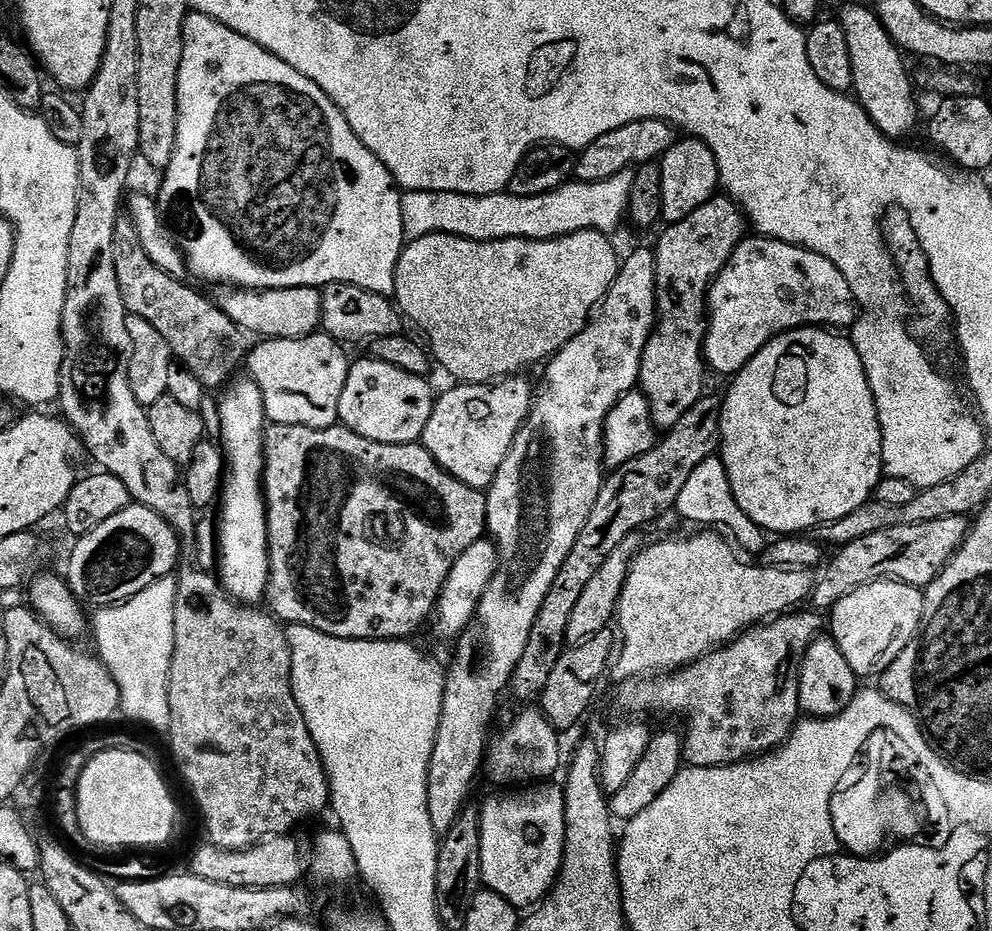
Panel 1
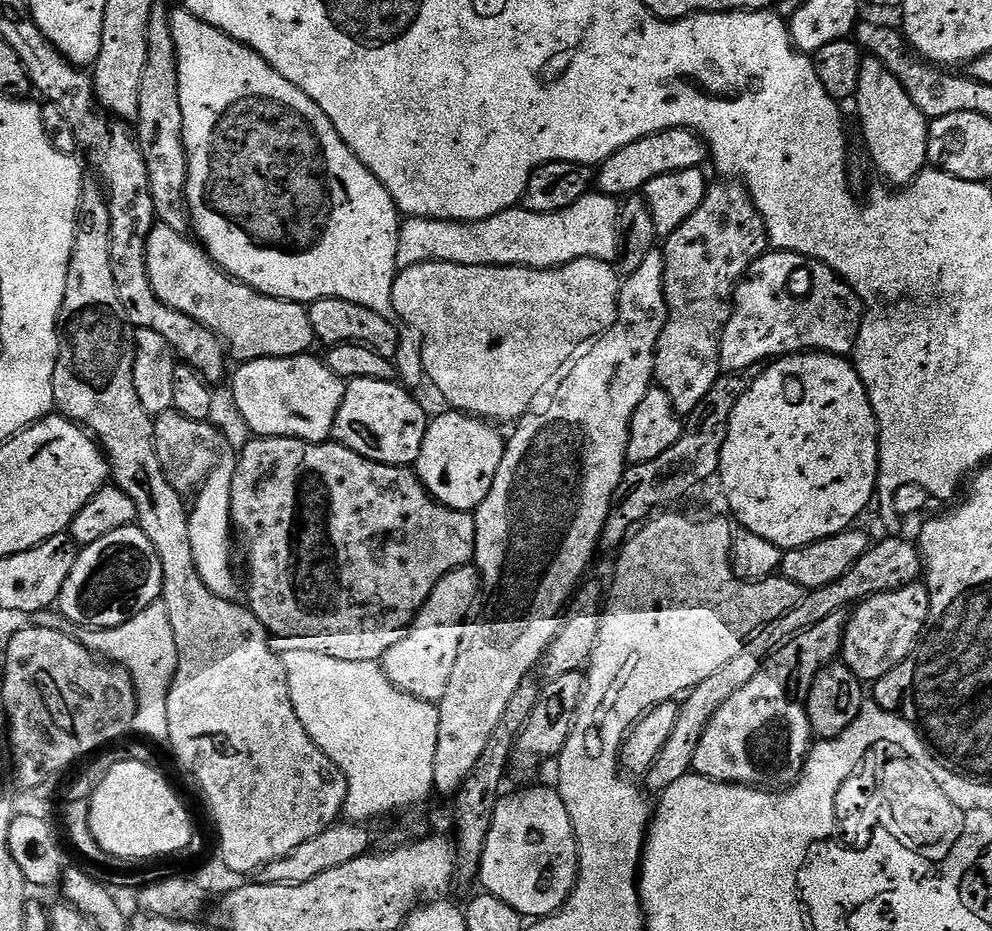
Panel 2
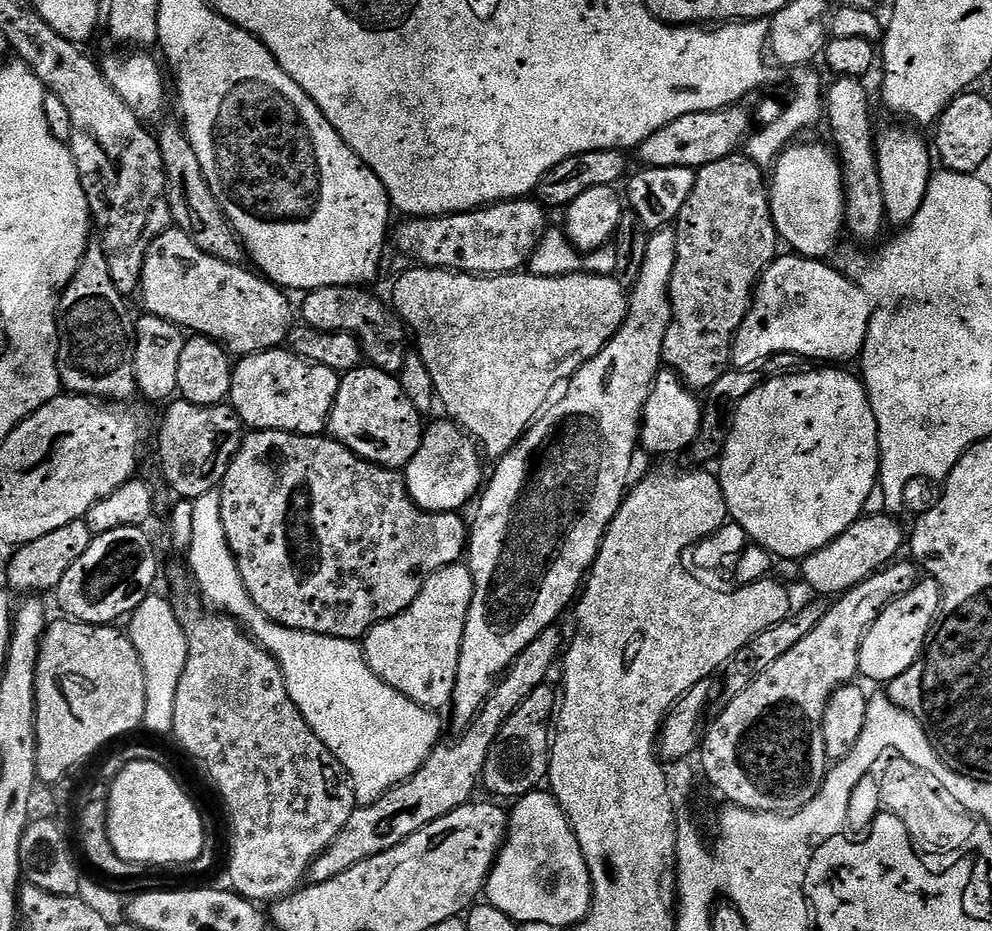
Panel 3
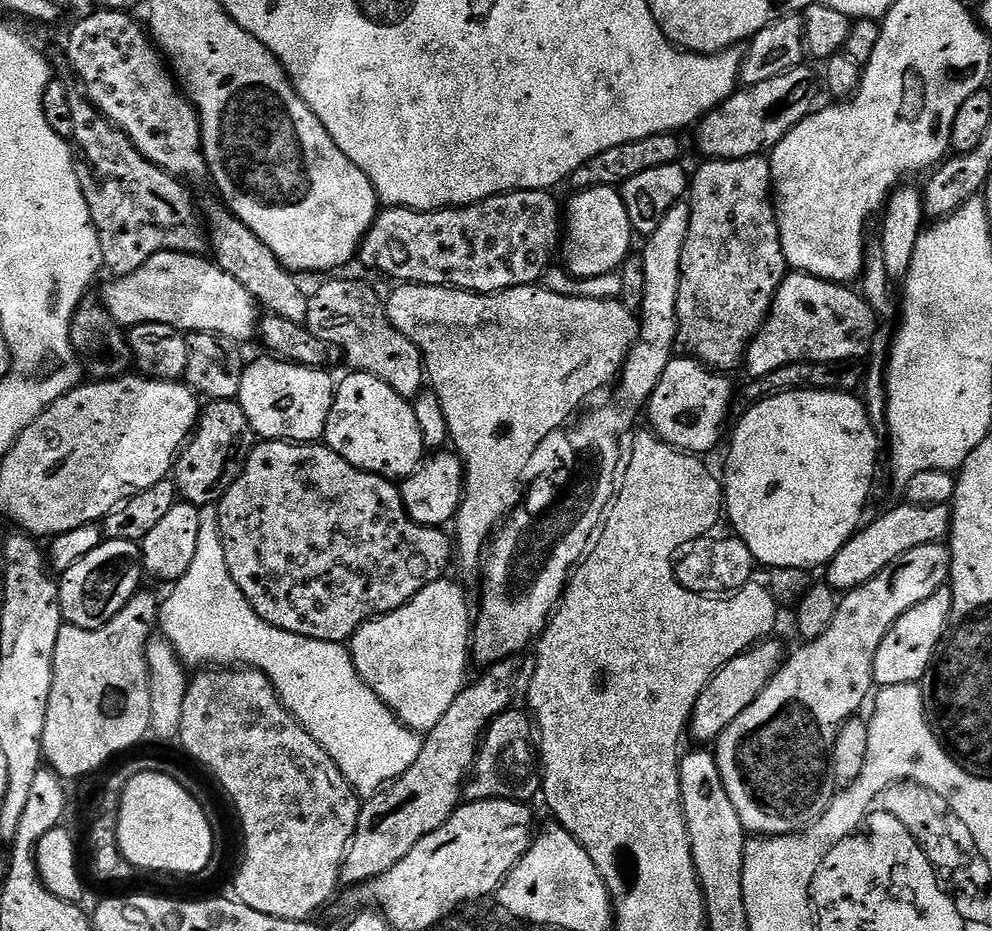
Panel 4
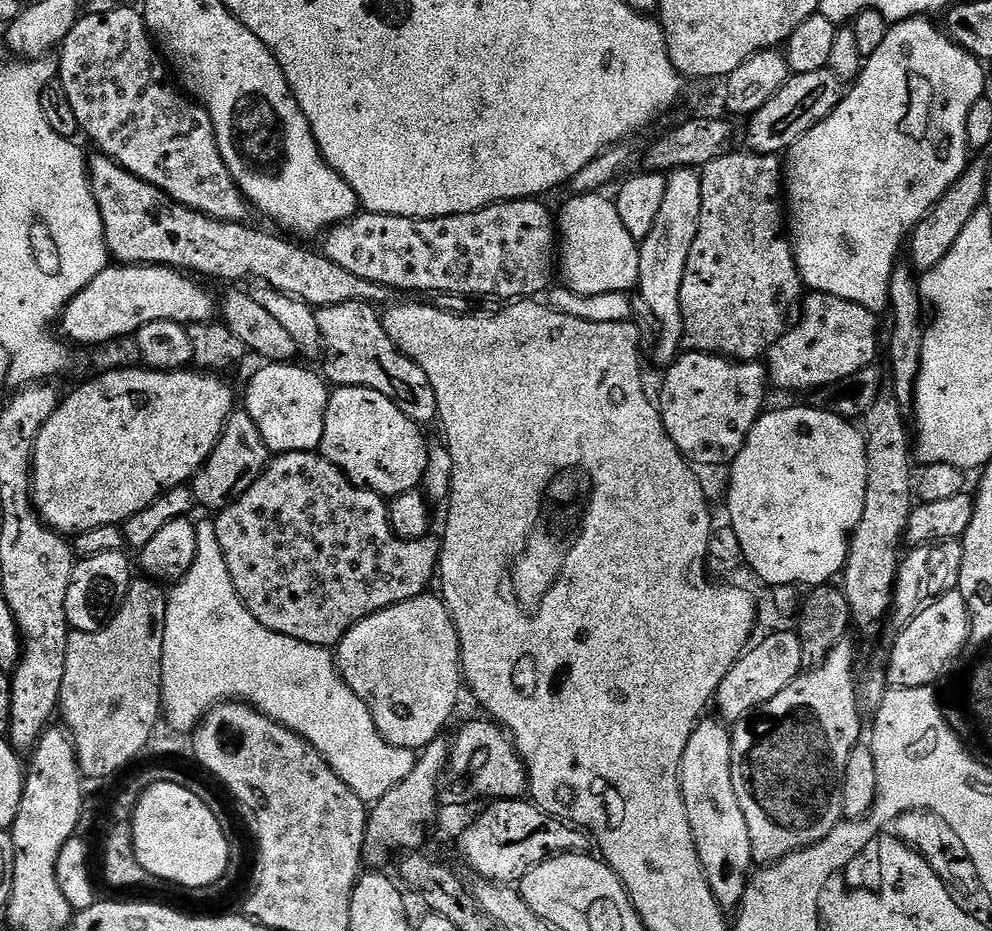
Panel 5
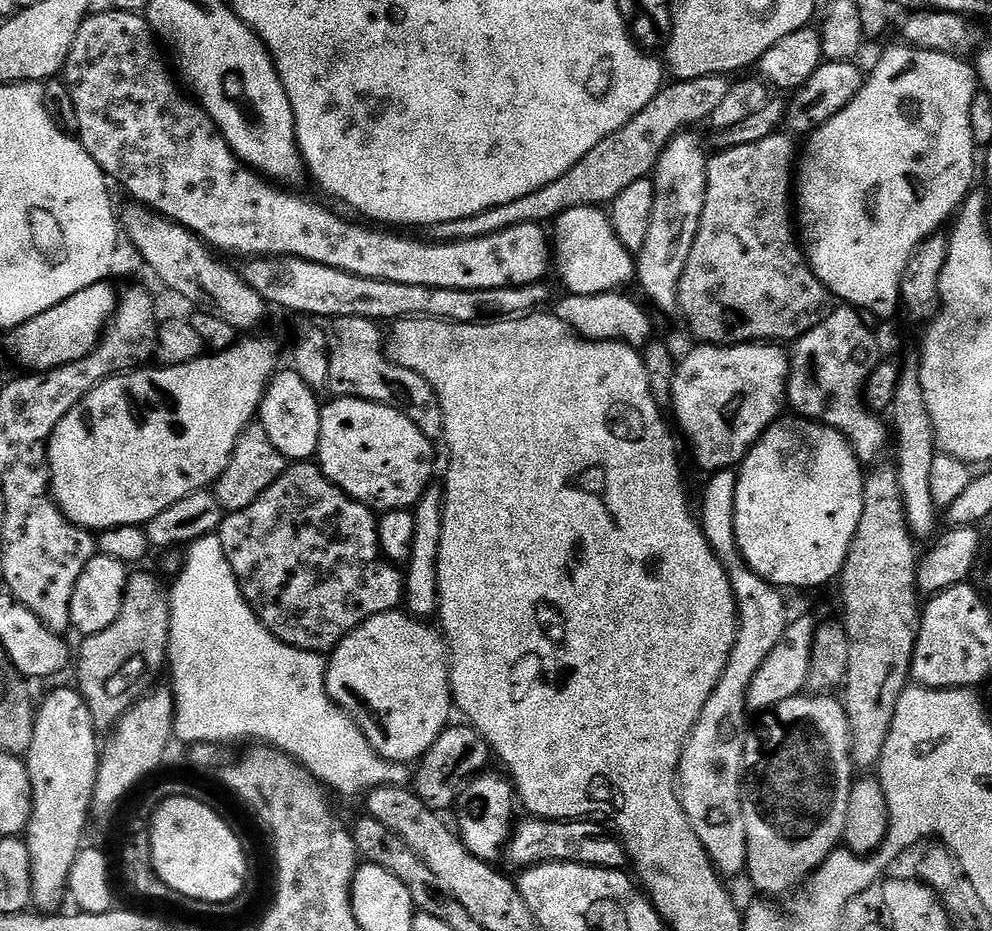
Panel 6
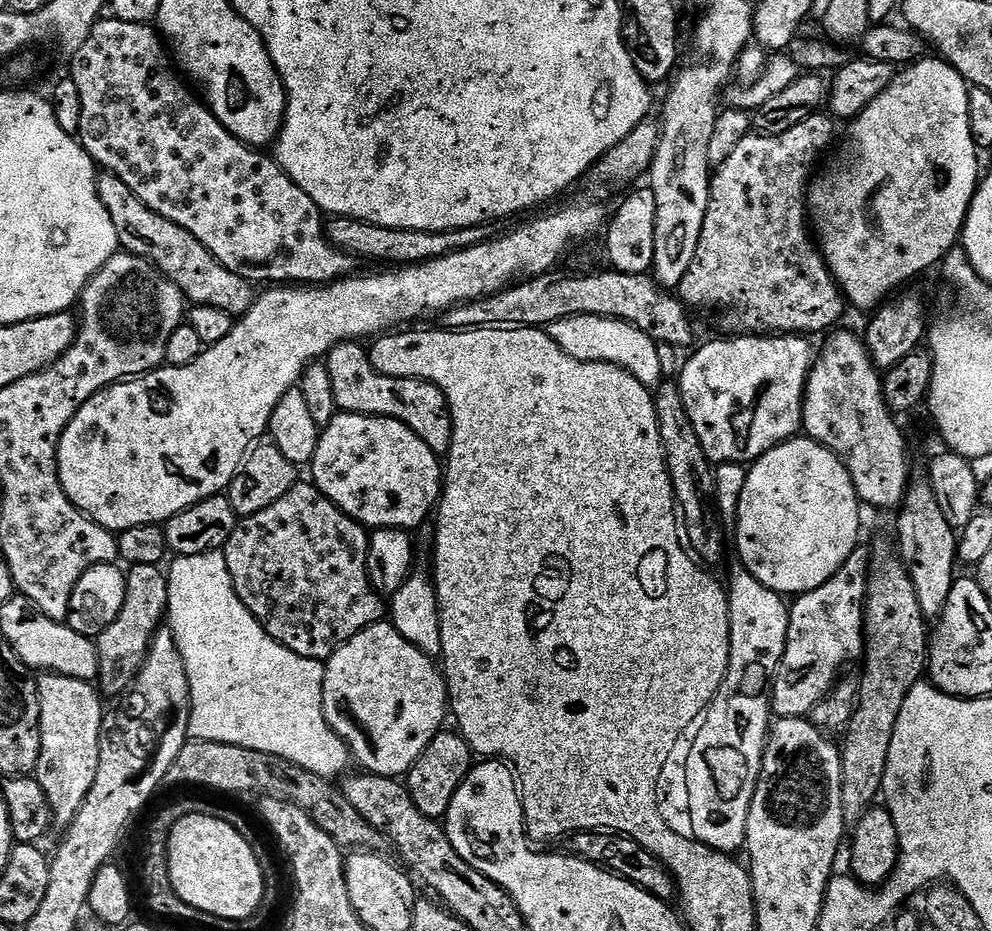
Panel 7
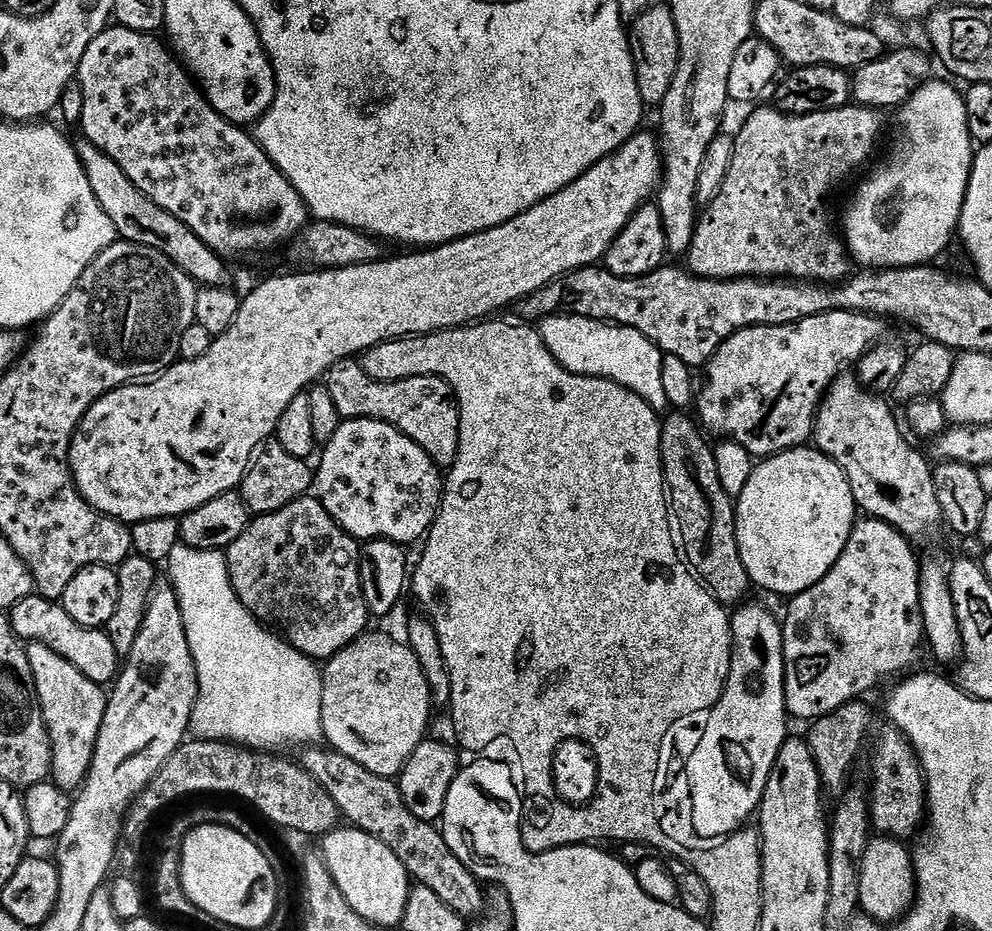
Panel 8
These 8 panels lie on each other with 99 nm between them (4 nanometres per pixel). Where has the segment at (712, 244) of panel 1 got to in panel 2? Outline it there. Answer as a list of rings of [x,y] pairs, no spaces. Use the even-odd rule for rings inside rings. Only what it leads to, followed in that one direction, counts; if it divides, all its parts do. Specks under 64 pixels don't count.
[[[724,178],[719,181],[709,183],[708,192],[704,196],[702,206],[698,206],[698,210],[694,210],[694,214],[690,214],[690,218],[686,218],[686,222],[682,222],[682,226],[678,226],[678,230],[674,230],[674,234],[670,234],[662,244],[664,254],[664,301],[668,307],[668,320],[664,324],[662,334],[658,338],[658,346],[656,347],[656,357],[654,358],[654,380],[658,385],[659,391],[672,403],[672,408],[681,414],[687,414],[695,410],[698,402],[702,402],[702,398],[706,398],[706,394],[710,394],[710,386],[714,386],[714,382],[721,376],[720,370],[720,335],[724,332],[724,327],[728,321],[730,311],[730,297],[735,293],[737,284],[744,279],[745,272],[749,266],[753,264],[759,256],[763,256],[769,251],[768,232],[764,228],[762,218],[758,214],[758,210],[754,206],[748,191],[744,189],[743,184],[732,178]]]

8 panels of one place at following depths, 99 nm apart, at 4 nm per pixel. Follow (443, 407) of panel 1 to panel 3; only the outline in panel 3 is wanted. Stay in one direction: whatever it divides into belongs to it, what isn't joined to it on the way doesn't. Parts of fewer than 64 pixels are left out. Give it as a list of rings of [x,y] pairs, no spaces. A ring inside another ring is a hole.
[[[444,420],[423,429],[424,437],[418,446],[418,454],[414,454],[402,475],[409,498],[422,511],[459,513],[464,510],[460,508],[473,503],[474,497],[481,491],[482,479],[479,470],[468,468],[467,458],[460,456],[460,425]]]

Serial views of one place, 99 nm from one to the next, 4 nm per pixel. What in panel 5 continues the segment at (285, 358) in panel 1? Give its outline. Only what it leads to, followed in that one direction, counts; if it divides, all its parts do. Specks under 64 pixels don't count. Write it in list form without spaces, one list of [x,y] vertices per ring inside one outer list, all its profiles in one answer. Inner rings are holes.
[[[296,362],[265,363],[248,384],[246,411],[258,426],[269,453],[314,452],[322,442],[329,385],[316,372],[299,368]]]

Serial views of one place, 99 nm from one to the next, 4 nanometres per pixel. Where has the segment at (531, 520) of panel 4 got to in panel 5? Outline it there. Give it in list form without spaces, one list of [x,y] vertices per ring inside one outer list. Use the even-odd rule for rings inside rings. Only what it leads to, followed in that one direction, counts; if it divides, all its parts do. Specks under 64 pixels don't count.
[[[680,168],[677,172],[667,173],[666,194],[662,198],[662,206],[658,210],[658,218],[654,218],[654,226],[650,234],[639,245],[641,274],[638,294],[646,298],[647,304],[654,310],[658,325],[658,335],[654,345],[656,360],[661,366],[667,366],[676,359],[682,348],[684,335],[684,319],[680,309],[680,291],[682,290],[682,274],[686,270],[686,262],[690,254],[690,246],[698,234],[700,215],[702,214],[702,182],[700,172],[695,168]]]

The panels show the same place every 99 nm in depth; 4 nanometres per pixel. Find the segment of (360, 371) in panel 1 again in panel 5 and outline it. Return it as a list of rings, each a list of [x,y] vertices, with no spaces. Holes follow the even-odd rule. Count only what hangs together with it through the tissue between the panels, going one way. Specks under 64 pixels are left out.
[[[337,387],[328,397],[326,418],[322,430],[322,442],[319,451],[334,466],[338,466],[348,475],[348,481],[360,488],[369,488],[382,497],[401,496],[415,492],[424,483],[426,462],[428,461],[429,441],[424,440],[421,425],[416,424],[386,394],[369,388]]]

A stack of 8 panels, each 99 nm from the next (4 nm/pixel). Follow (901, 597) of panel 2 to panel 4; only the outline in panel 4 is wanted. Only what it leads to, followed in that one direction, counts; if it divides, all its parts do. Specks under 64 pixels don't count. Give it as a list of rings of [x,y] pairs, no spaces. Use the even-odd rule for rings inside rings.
[[[945,586],[939,588],[926,602],[918,602],[906,614],[890,626],[886,638],[882,638],[882,646],[878,646],[878,654],[874,654],[874,670],[872,679],[880,688],[898,686],[899,684],[915,684],[923,681],[924,675],[934,663],[934,657],[944,638],[948,626],[948,617],[952,614],[952,589]]]

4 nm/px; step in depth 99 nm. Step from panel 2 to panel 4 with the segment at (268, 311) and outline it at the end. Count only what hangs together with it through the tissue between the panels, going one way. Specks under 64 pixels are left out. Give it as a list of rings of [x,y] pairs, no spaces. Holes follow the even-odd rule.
[[[169,250],[154,254],[138,270],[128,276],[113,279],[113,284],[104,292],[102,303],[108,312],[121,326],[138,324],[164,324],[167,328],[175,328],[178,332],[191,334],[194,332],[213,332],[216,336],[225,336],[228,340],[245,342],[257,335],[262,321],[262,309],[242,286],[230,274],[223,272],[211,259],[203,260],[200,254]]]

